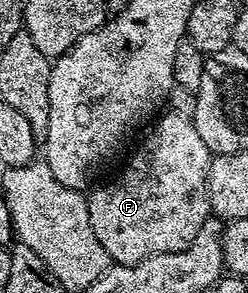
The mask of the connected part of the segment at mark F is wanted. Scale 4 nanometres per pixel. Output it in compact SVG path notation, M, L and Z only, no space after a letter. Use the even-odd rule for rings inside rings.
M174 113L165 115L150 128L152 131L148 133L147 140L136 149L119 180L86 196L89 225L108 260L119 265L138 263L151 255L184 251L204 230L206 223L203 222L209 219L211 202L207 200L207 170L213 153L205 141L201 141L201 133L197 133L192 120Z

